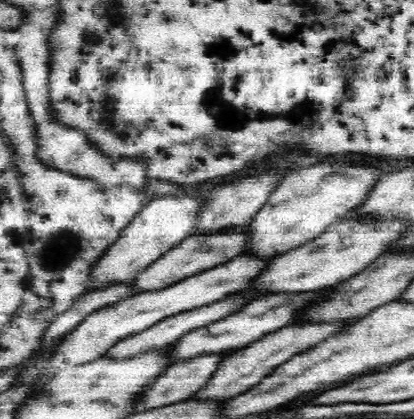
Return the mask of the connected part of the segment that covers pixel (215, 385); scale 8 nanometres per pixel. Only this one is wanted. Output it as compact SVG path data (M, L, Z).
M330 321L319 323L296 323L281 328L276 332L268 333L260 338L260 340L251 342L246 347L236 349L234 351L228 351L224 358L222 358L222 362L220 362L218 370L212 374L212 378L206 382L206 386L204 386L203 390L198 391L196 394L192 394L192 396L190 396L190 398L187 400L203 401L204 399L208 399L208 401L224 401L238 394L248 392L248 390L251 390L252 386L260 384L260 382L262 382L262 380L264 380L264 378L266 378L266 376L268 376L272 370L276 370L280 364L284 364L284 362L290 360L292 356L296 356L296 354L300 354L300 352L304 352L304 350L312 348L312 346L316 346L318 342L324 342L324 340L326 340L326 338L330 338L332 334L338 334L339 332L342 332L342 330L344 330L346 326L349 326L350 323L354 322Z

